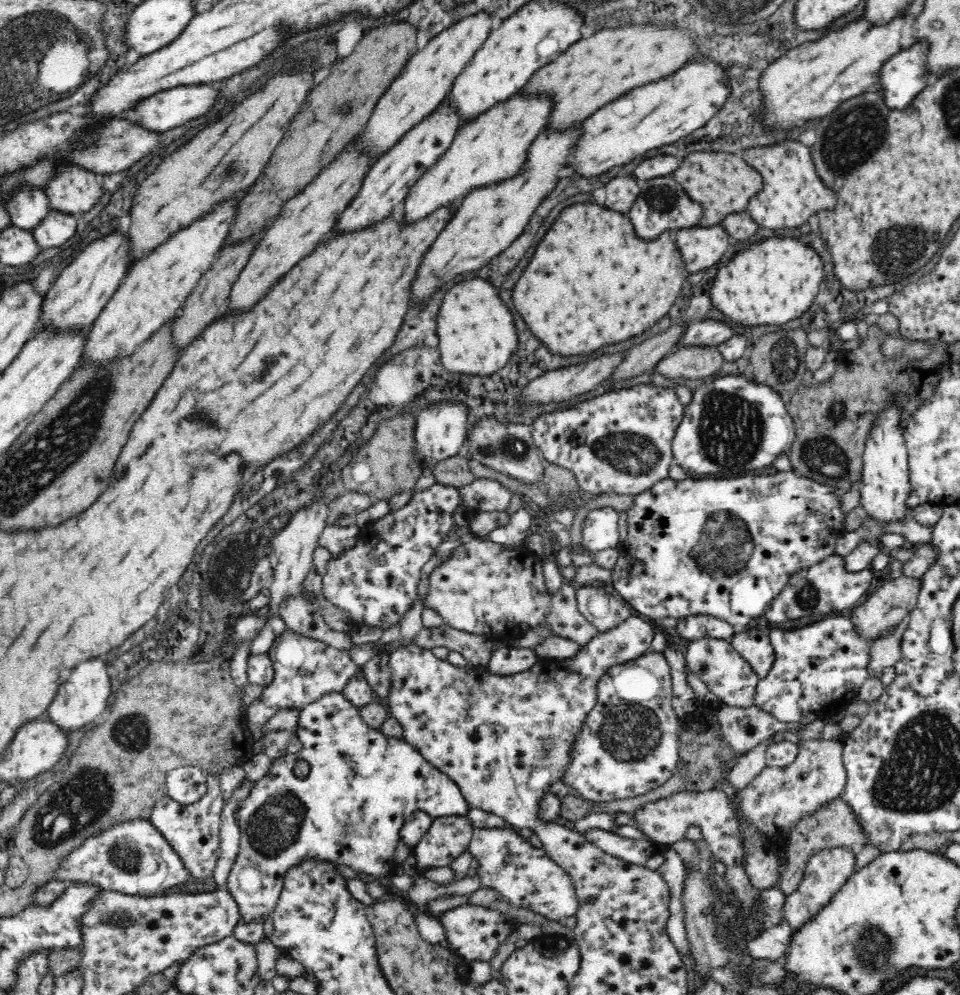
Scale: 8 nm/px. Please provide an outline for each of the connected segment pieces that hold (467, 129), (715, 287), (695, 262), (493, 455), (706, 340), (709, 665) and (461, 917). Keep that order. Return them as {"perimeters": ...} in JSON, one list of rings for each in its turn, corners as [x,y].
{"perimeters":[[[[514,96],[462,124],[448,151],[411,188],[401,205],[403,220],[416,222],[444,206],[458,205],[473,188],[519,174],[536,134],[550,116],[552,100],[548,96]]],[[[768,238],[752,244],[718,270],[712,284],[713,305],[742,326],[780,326],[802,316],[814,302],[822,284],[822,260],[802,238]]],[[[721,225],[706,228],[690,226],[690,230],[682,228],[674,236],[688,272],[698,272],[718,264],[730,244],[730,236]]],[[[482,418],[478,426],[467,430],[467,448],[470,460],[477,460],[484,466],[493,468],[509,479],[521,480],[522,483],[534,484],[542,480],[545,461],[534,444],[531,426],[522,424],[500,424],[494,418]]],[[[712,318],[697,319],[688,325],[684,336],[681,338],[677,348],[680,346],[717,346],[726,342],[734,335],[733,326],[724,321]]],[[[702,638],[690,642],[684,649],[686,667],[708,687],[710,693],[718,698],[720,704],[736,708],[748,708],[755,704],[759,677],[742,656],[724,640]]],[[[460,905],[442,912],[438,921],[444,927],[444,938],[448,941],[452,951],[456,951],[467,962],[484,961],[488,963],[496,954],[500,942],[504,942],[514,931],[516,920],[508,919],[500,911],[486,909],[486,907]]]]}

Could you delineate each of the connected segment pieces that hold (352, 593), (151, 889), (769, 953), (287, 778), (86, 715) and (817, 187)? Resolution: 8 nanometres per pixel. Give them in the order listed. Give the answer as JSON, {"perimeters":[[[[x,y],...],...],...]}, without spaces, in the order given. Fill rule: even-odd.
{"perimeters":[[[[436,482],[423,491],[413,494],[412,499],[399,510],[389,512],[359,529],[356,546],[342,550],[340,554],[326,562],[326,572],[322,574],[322,594],[328,602],[348,612],[354,623],[380,627],[382,631],[392,624],[399,624],[404,613],[416,600],[420,568],[430,560],[435,547],[450,532],[454,510],[458,505],[459,489]]],[[[136,818],[114,822],[106,830],[72,848],[66,856],[60,858],[60,864],[54,870],[54,878],[50,878],[50,881],[62,881],[65,886],[82,883],[97,886],[104,891],[154,896],[164,894],[165,889],[184,884],[190,875],[178,853],[149,819]]],[[[785,917],[780,918],[776,924],[763,929],[760,934],[753,939],[747,940],[746,952],[755,959],[768,959],[768,961],[778,961],[782,959],[784,950],[790,944],[793,928]]],[[[329,693],[324,696],[302,706],[298,712],[298,720],[296,720],[296,726],[294,732],[291,735],[296,736],[299,742],[302,744],[302,749],[293,754],[286,754],[284,757],[272,759],[268,772],[258,781],[254,782],[254,786],[250,788],[250,792],[246,794],[238,802],[236,806],[236,812],[234,812],[234,819],[238,823],[238,829],[240,829],[239,840],[239,853],[236,857],[236,862],[228,875],[226,889],[236,899],[239,906],[240,917],[246,922],[250,920],[258,920],[258,918],[268,918],[268,914],[276,908],[276,902],[280,897],[281,891],[284,888],[284,879],[286,873],[295,866],[298,866],[301,862],[314,859],[314,861],[326,861],[332,863],[334,866],[337,864],[344,864],[344,866],[350,866],[359,876],[366,878],[368,881],[378,881],[380,885],[384,886],[387,891],[391,884],[392,872],[394,872],[396,865],[395,862],[395,850],[397,844],[400,841],[399,832],[404,821],[407,820],[411,814],[416,811],[424,811],[424,813],[431,817],[450,816],[459,813],[460,815],[466,815],[472,808],[466,799],[462,796],[458,785],[444,773],[440,773],[434,765],[428,763],[423,756],[419,754],[410,744],[407,744],[399,737],[388,737],[382,734],[379,729],[373,729],[364,723],[364,719],[360,717],[358,713],[358,707],[354,706],[343,693]],[[297,760],[305,760],[310,764],[310,773],[306,777],[296,777],[292,768]]],[[[86,660],[80,662],[80,666],[74,668],[72,676],[60,686],[54,702],[48,708],[50,720],[61,726],[64,730],[71,731],[82,728],[91,722],[96,723],[104,715],[108,708],[108,698],[110,698],[110,675],[108,675],[107,663],[102,660]]],[[[784,140],[769,146],[751,147],[742,150],[742,159],[760,173],[763,179],[762,190],[748,204],[748,214],[764,228],[796,228],[808,223],[808,218],[818,210],[830,210],[836,202],[836,194],[828,190],[818,178],[810,147],[804,146],[800,140]]]]}

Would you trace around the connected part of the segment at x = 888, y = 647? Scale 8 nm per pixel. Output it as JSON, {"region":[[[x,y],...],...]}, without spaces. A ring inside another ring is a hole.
{"region":[[[907,617],[895,632],[890,632],[886,638],[880,638],[880,640],[876,640],[874,644],[870,645],[869,675],[881,678],[882,670],[886,666],[895,666],[896,662],[900,660],[901,633],[906,629],[908,620]]]}

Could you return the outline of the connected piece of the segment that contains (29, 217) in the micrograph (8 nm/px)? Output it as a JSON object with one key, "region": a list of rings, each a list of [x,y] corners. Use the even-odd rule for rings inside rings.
{"region":[[[24,182],[24,185],[16,189],[10,197],[2,201],[2,205],[10,217],[10,224],[30,231],[52,208],[47,195],[35,186]]]}

